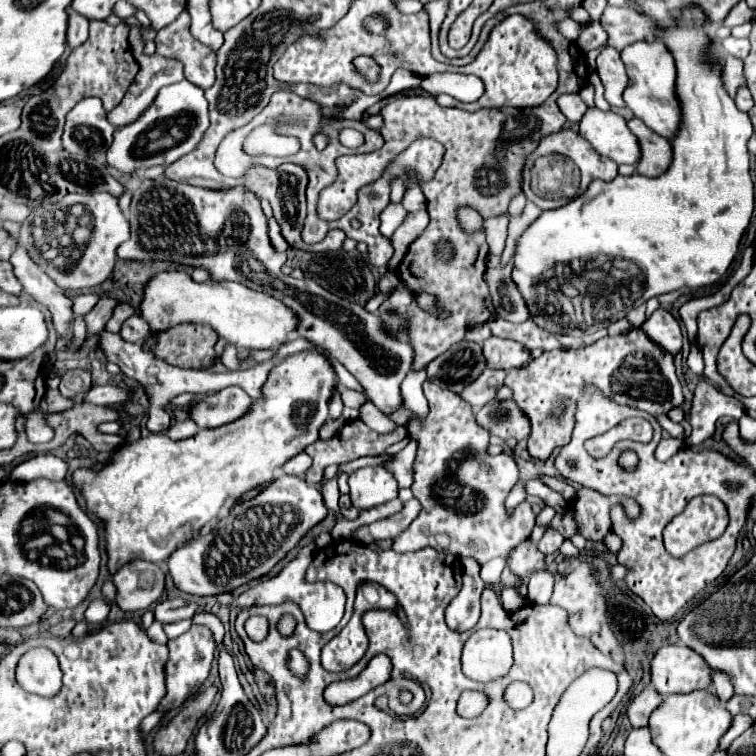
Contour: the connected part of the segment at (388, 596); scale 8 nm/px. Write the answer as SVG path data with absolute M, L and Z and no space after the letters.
M378 587L378 593L380 593L380 601L376 603L376 607L380 607L380 609L396 609L396 597L388 589Z

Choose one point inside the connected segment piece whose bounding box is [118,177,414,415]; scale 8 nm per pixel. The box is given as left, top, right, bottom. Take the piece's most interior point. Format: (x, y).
(224, 231)

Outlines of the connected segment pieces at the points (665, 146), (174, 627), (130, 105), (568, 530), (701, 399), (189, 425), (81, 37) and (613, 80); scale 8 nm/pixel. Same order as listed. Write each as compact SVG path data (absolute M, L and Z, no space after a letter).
M636 117L628 121L628 129L638 137L638 145L640 145L640 159L636 163L636 173L648 175L648 177L658 177L660 173L664 173L672 161L670 141L650 131Z
M190 619L180 621L180 623L168 623L168 625L164 625L164 633L168 635L168 639L176 639L176 637L180 637L182 633L186 633L186 631L190 629L190 625L192 625Z
M136 27L130 29L130 43L132 43L134 57L138 59L140 71L138 71L134 83L130 85L128 93L126 93L124 99L120 101L120 105L108 113L108 121L110 121L116 129L126 127L126 125L130 125L132 121L136 121L136 119L138 119L138 117L140 117L140 115L152 105L154 97L158 95L158 91L160 91L162 87L166 87L166 85L170 85L170 83L178 83L178 81L184 79L184 73L182 73L182 67L178 67L178 61L170 61L170 59L164 59L164 57L158 57L158 55L150 55L150 57L142 55L142 47L144 47L144 43L142 43L140 29L136 29Z
M566 511L564 515L558 515L556 519L552 519L552 527L556 527L566 539L570 539L572 535L576 535L576 523L570 511Z
M700 383L698 389L694 391L692 397L692 407L688 411L688 421L692 427L692 433L686 441L686 445L694 447L708 437L714 435L714 425L716 419L722 415L728 415L728 405L730 403L740 403L736 397L728 397L720 393L716 387L708 383Z
M190 419L178 421L178 423L170 425L168 431L166 431L166 435L168 435L170 439L174 439L174 441L188 439L188 437L192 437L192 435L196 435L196 433L198 433L198 425L194 425Z
M68 5L68 31L66 31L66 41L68 45L74 49L78 45L82 45L88 37L88 19L80 13L76 13L72 9L72 5Z
M610 45L602 47L596 59L596 73L604 85L606 101L614 107L624 107L622 91L628 85L628 75L626 75L624 63L620 61L620 53L614 47Z

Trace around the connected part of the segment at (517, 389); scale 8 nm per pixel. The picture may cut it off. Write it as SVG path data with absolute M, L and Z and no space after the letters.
M630 329L624 335L604 337L594 345L576 351L556 349L542 353L528 365L510 369L504 385L512 389L512 401L530 421L532 431L528 437L528 453L540 461L546 461L554 449L568 445L576 425L576 403L588 385L598 387L606 397L610 395L610 399L620 405L648 411L673 438L684 439L684 427L666 417L670 409L684 401L672 355L656 345L644 329Z

